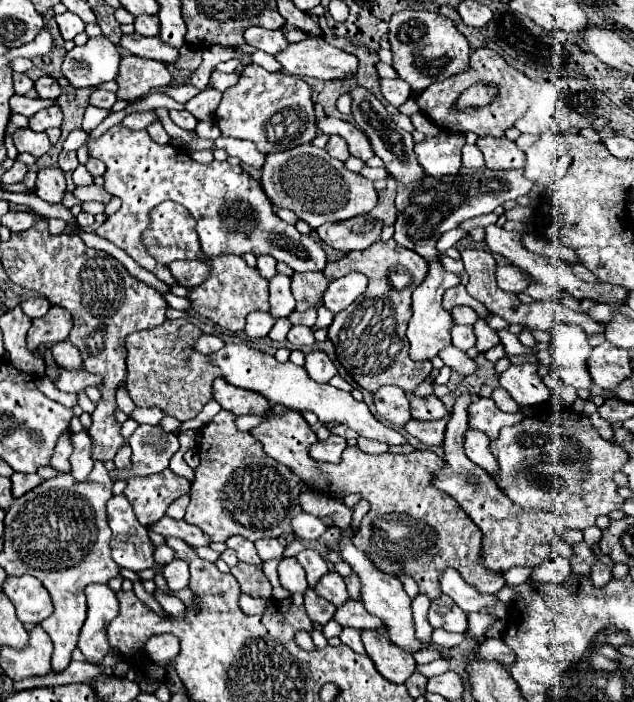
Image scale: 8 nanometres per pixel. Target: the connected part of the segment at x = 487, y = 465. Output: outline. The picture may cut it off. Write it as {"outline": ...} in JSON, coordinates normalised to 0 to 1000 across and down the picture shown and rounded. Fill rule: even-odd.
{"outline":[[[738,611],[732,620],[732,637],[735,637],[735,648],[757,662],[767,674],[773,674],[776,679],[782,679],[785,674],[785,657],[779,654],[776,642],[773,642],[773,628],[767,620],[760,620],[760,614],[751,611]]]}

